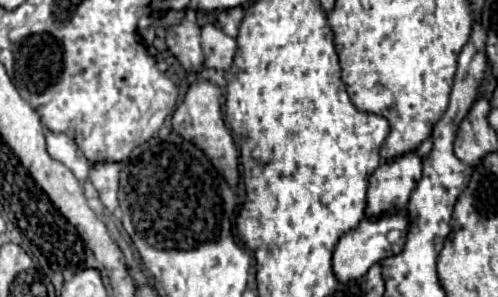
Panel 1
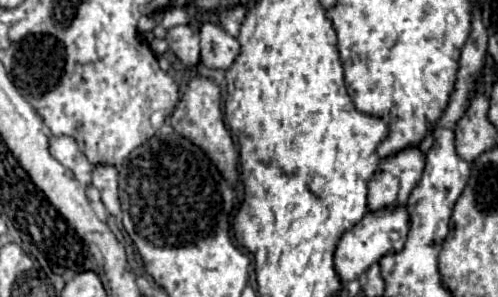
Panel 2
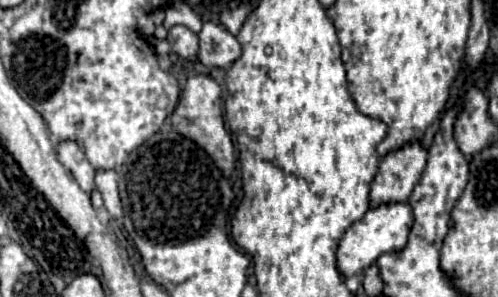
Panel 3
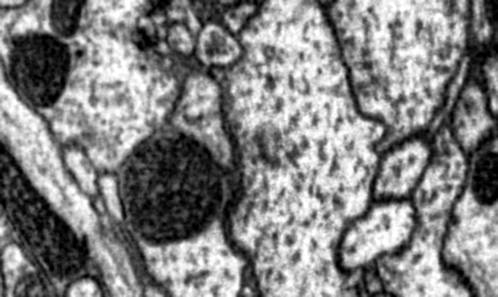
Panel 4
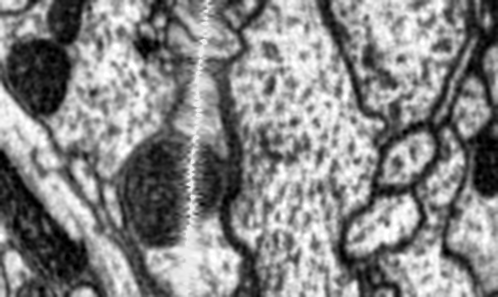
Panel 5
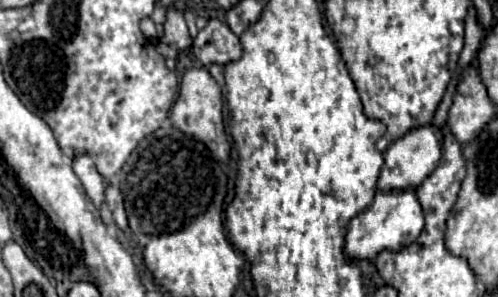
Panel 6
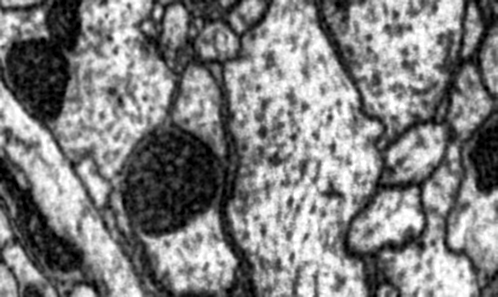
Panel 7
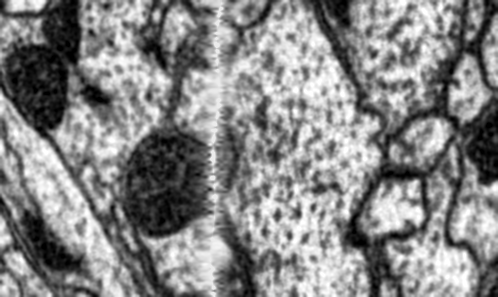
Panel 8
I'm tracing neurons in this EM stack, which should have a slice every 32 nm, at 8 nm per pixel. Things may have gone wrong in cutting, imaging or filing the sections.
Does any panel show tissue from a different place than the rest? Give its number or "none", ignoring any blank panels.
none

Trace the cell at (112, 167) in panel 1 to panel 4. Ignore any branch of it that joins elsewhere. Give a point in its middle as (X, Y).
(108, 184)

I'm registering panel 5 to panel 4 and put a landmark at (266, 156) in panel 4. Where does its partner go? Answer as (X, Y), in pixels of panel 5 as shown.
(267, 151)

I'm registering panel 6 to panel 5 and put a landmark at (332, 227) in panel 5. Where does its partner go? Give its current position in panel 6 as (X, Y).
(331, 232)

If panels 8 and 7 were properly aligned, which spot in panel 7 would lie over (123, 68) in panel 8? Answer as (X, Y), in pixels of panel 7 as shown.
(123, 63)

